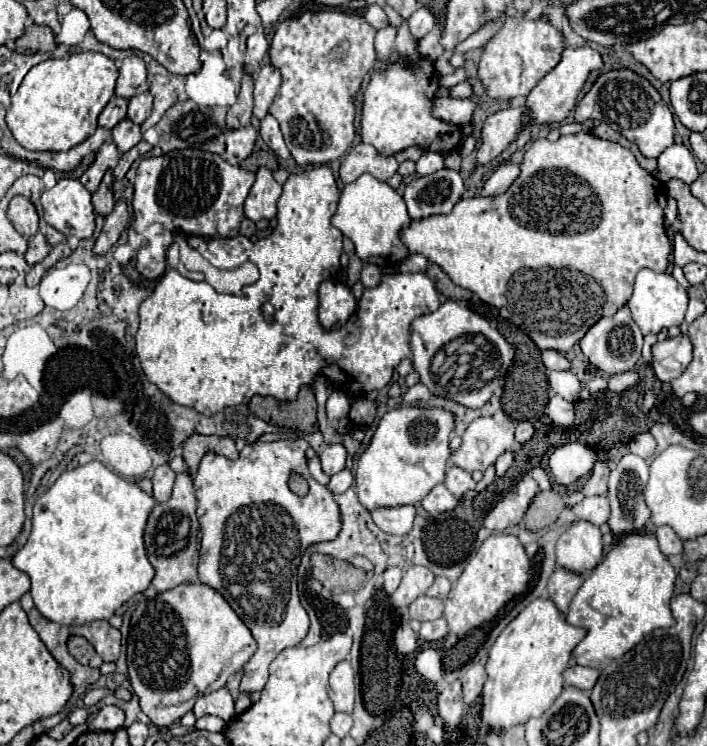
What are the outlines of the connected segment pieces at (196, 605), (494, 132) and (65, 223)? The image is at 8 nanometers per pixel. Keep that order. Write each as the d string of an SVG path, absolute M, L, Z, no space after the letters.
M200 582L180 584L172 590L156 594L154 600L140 602L132 614L128 636L128 676L132 692L138 696L142 712L152 720L154 726L172 726L188 710L192 710L198 696L214 688L222 688L228 676L238 672L254 652L256 640L252 638L250 630L216 590Z
M504 108L494 116L488 116L482 128L482 140L478 146L476 166L484 166L494 160L512 140L516 140L516 132L522 126L522 116L526 108Z
M62 178L42 194L44 220L66 236L90 238L94 234L94 206L90 192L74 178Z

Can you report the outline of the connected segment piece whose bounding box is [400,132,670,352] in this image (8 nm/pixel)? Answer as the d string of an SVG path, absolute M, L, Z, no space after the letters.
M588 132L560 136L556 142L550 142L546 138L534 140L530 144L530 148L526 150L526 156L524 156L524 162L520 164L520 168L522 168L520 176L514 180L514 184L504 194L490 196L490 198L486 198L486 196L462 198L460 202L456 202L452 212L446 216L428 216L428 218L412 220L408 226L404 226L400 230L400 238L412 254L426 256L428 262L438 264L450 276L450 280L454 284L470 290L480 300L484 300L486 304L492 304L496 308L508 306L508 288L510 288L510 284L516 284L516 300L520 300L522 330L526 330L526 324L530 322L530 332L526 330L526 334L536 342L538 348L552 348L558 352L568 352L594 326L594 322L598 322L604 316L612 316L618 308L622 308L630 300L634 278L636 278L638 270L652 268L654 272L666 272L668 256L670 256L670 240L668 240L666 228L664 228L664 208L666 208L664 186L666 184L660 182L650 172L646 172L628 148L624 148L616 142L610 142L610 140L596 138Z

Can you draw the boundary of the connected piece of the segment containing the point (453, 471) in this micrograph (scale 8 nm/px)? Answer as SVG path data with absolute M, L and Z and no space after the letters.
M448 466L446 468L446 480L444 480L446 488L456 496L456 498L462 498L464 492L468 490L474 490L476 482L472 480L470 472L458 468L458 466Z

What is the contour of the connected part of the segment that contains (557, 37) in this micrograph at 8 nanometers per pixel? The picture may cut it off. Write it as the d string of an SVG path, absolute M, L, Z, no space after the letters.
M506 16L502 28L484 46L484 54L478 66L478 76L492 98L512 100L516 96L526 96L550 70L558 66L564 48L566 44L562 32L554 28L548 20Z

